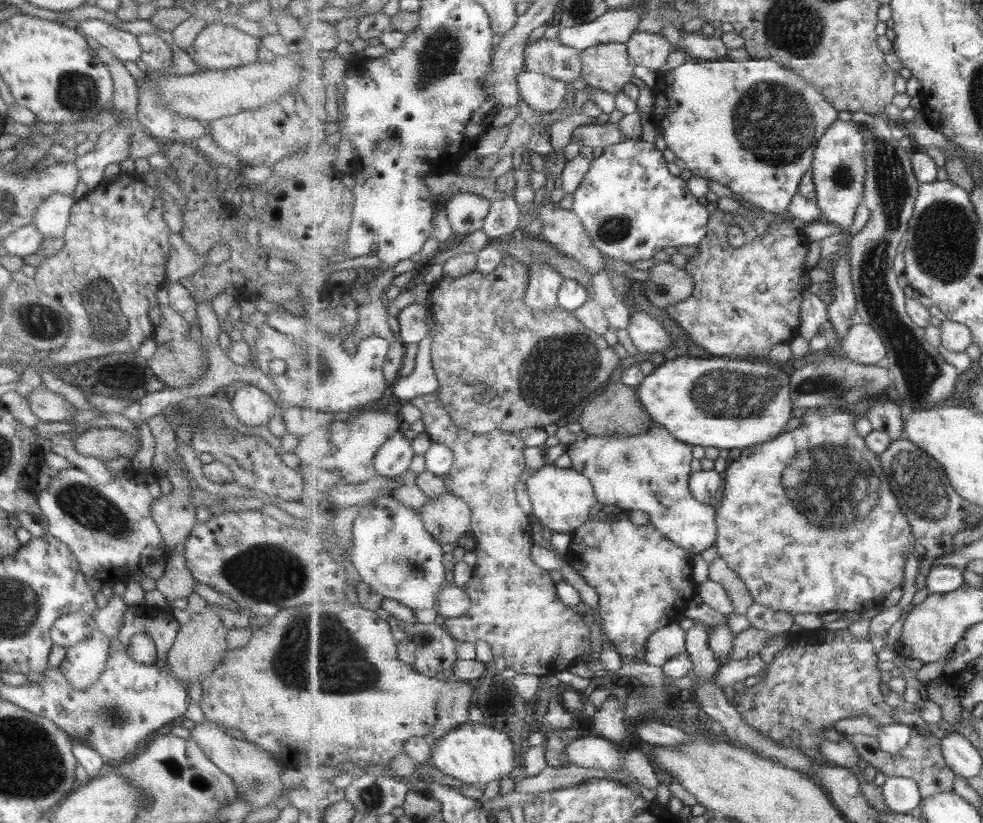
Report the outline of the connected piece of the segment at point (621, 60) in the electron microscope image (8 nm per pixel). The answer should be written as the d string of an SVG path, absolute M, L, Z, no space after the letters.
M623 43L598 44L582 51L582 82L592 87L619 94L633 80L636 64Z

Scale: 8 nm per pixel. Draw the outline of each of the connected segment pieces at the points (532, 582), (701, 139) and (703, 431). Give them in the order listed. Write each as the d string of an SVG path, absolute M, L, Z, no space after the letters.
M435 391L431 394L426 394L425 396L418 396L411 401L413 406L420 408L423 413L423 422L425 424L425 430L428 432L435 443L443 444L449 446L451 450L454 451L456 456L456 461L454 466L446 474L445 477L433 474L429 470L424 470L419 474L415 483L419 488L425 491L430 498L439 498L448 491L460 496L465 502L472 508L472 528L471 535L475 539L475 548L473 552L477 556L477 561L473 567L473 573L471 574L471 579L465 584L466 591L471 597L471 608L463 614L463 616L458 616L457 618L446 618L444 620L444 625L448 629L448 632L456 638L457 642L463 643L475 643L480 641L485 641L488 643L494 653L495 663L503 663L507 667L511 668L516 674L535 674L539 677L549 677L554 676L555 673L565 671L568 668L574 667L577 662L579 662L579 657L585 657L587 653L591 653L591 628L585 624L585 620L581 617L581 614L577 613L577 608L571 608L567 606L558 596L555 582L549 576L549 571L543 570L533 563L531 560L531 548L533 548L533 538L531 537L531 522L529 521L528 514L523 510L520 502L517 500L517 482L523 481L527 477L527 463L526 463L526 444L524 437L520 434L509 433L505 431L498 430L497 432L489 433L471 433L469 431L463 430L461 427L457 426L457 423L452 419L446 406L443 404L440 394Z
M686 55L684 63L664 73L665 82L659 82L653 90L654 103L651 114L655 125L664 132L663 138L667 147L681 159L693 176L699 176L707 180L713 180L727 186L733 193L741 196L746 204L751 203L757 208L772 212L773 214L785 214L792 204L793 198L800 192L800 185L807 172L812 171L815 152L821 137L832 127L839 118L839 109L835 108L825 95L811 82L805 80L799 73L791 69L783 68L781 64L771 59L757 60L747 58L745 61L735 61L730 58L722 61L706 61L697 57Z
M725 357L711 358L711 360L677 358L655 368L637 389L638 397L652 420L668 428L677 440L684 444L691 444L693 447L711 447L730 451L747 450L753 446L771 442L785 432L785 426L791 420L791 412L794 408L791 383L790 375L768 360L751 362Z

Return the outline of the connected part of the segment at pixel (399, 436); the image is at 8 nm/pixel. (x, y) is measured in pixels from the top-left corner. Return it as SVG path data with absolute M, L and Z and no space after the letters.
M403 430L394 434L386 444L377 452L374 458L377 474L392 479L405 474L411 468L415 452L412 441L407 440Z

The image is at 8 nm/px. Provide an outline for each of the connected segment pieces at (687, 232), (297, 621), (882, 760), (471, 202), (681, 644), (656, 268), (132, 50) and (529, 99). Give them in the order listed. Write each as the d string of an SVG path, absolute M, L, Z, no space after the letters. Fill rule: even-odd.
M627 139L603 150L574 193L572 209L606 257L631 265L669 247L697 247L705 240L711 218L705 202L692 194L687 181L669 172L665 156L655 143Z
M352 596L339 602L303 604L277 611L269 618L269 623L254 628L249 643L245 647L228 650L223 654L221 661L215 665L211 675L205 677L200 684L201 701L198 704L206 721L219 726L229 726L229 728L243 732L246 741L259 748L271 750L271 755L282 759L291 771L299 769L299 762L295 758L301 760L301 772L311 776L316 773L329 774L339 771L349 767L354 760L363 760L367 764L378 764L388 772L391 759L405 750L404 744L408 738L431 735L436 740L445 736L449 731L468 723L470 708L473 706L471 698L474 693L474 687L469 682L433 679L417 672L412 665L400 661L392 625L379 618L375 611L360 607ZM281 744L287 746L287 750L289 750L286 755L281 752Z
M916 729L912 734L909 744L898 755L885 753L880 747L877 737L864 736L863 734L851 736L849 734L839 733L839 735L841 736L841 740L849 739L862 754L863 760L874 768L881 770L881 773L887 778L895 776L913 778L919 784L919 787L921 787L923 798L935 796L935 794L941 794L941 792L955 790L955 784L953 782L955 782L957 775L949 768L950 766L943 756L940 745L941 740L927 730Z
M473 193L457 194L448 199L444 207L458 239L485 227L492 201Z
M674 622L657 630L647 643L647 663L664 668L673 656L688 652L686 634L681 624Z
M655 262L649 269L648 279L642 282L645 296L659 309L679 304L693 296L695 281L685 270L668 262Z
M95 18L83 19L78 23L77 29L85 38L96 40L121 62L135 62L140 58L141 49L136 36L117 29L115 25Z
M523 71L518 76L520 98L532 109L553 112L566 104L573 92L567 83L546 74Z

